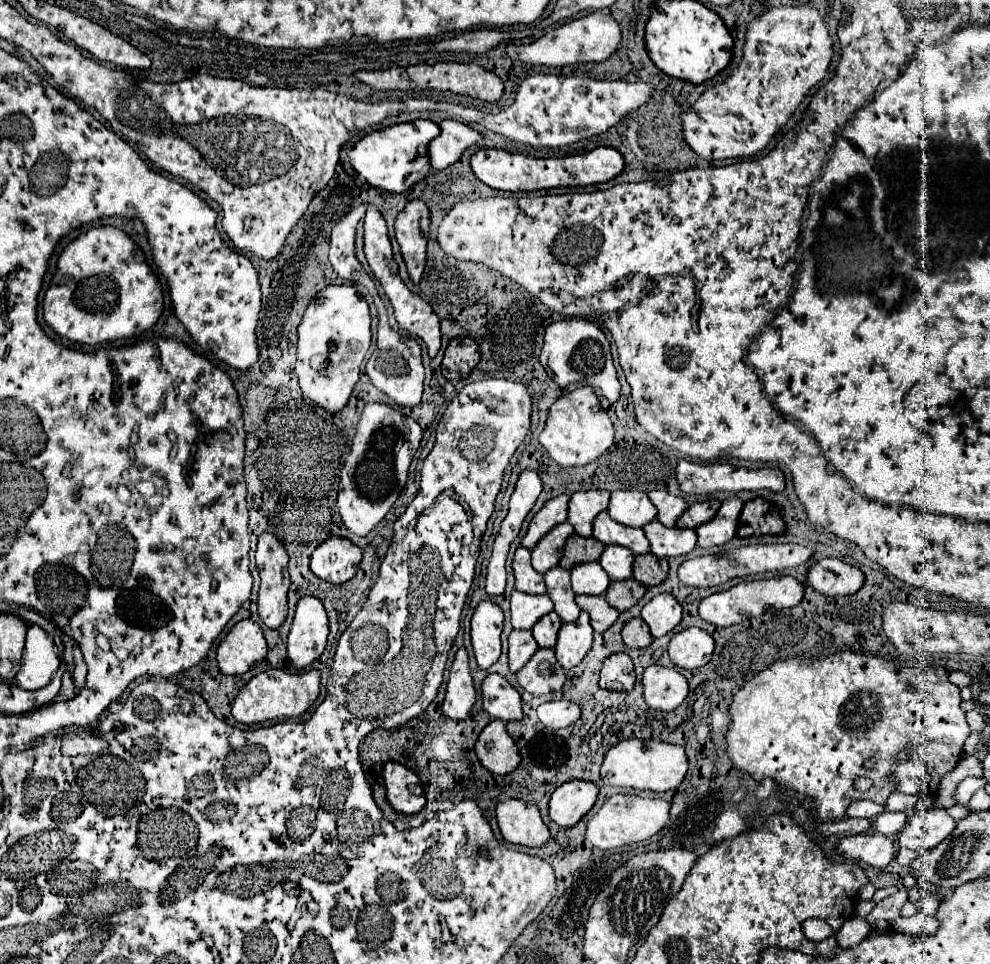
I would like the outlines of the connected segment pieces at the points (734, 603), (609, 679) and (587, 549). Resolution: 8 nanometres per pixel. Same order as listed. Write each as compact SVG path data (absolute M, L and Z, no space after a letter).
M781 576L771 580L755 580L755 582L741 582L725 592L717 592L701 600L699 614L705 622L715 626L731 626L741 624L753 616L761 616L767 608L793 608L803 600L803 584L797 582L793 576Z
M611 654L601 668L599 686L605 690L633 690L635 672L633 662L627 654Z
M571 534L567 538L559 566L571 570L573 566L583 564L583 562L597 562L599 556L603 554L603 550L605 550L605 544L601 544L595 538L583 538L579 534Z

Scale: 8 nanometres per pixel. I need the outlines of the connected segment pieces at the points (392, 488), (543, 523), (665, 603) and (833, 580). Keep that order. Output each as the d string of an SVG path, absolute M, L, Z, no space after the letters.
M383 402L365 404L351 442L351 452L341 470L341 486L337 496L337 508L343 524L353 534L367 536L391 510L393 502L405 488L407 470L421 438L423 430L413 418L393 410Z
M561 494L561 496L557 496L549 502L545 502L545 506L533 516L533 520L529 524L529 530L527 530L521 544L531 550L553 526L565 522L567 520L567 504L569 504L567 494Z
M659 594L643 606L641 618L647 622L651 636L661 638L681 622L681 604L671 594Z
M825 558L819 560L809 572L807 572L807 584L827 596L847 596L855 594L865 582L865 576L859 568L849 566L837 558Z

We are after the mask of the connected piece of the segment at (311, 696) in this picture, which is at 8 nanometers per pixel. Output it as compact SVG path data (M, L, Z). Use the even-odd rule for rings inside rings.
M265 670L257 674L255 678L245 684L233 704L233 718L241 724L255 724L263 720L273 720L273 718L293 718L301 716L319 696L319 670L309 670L301 674L289 674L283 670Z

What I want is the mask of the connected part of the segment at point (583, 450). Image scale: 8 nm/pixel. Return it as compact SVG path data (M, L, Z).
M583 386L561 396L551 406L539 442L561 468L569 468L569 466L585 466L597 460L603 452L611 448L613 434L615 434L613 424L609 416L601 410L599 398L595 396L593 388Z

